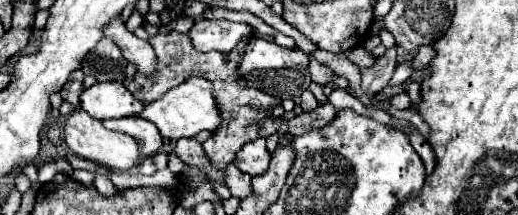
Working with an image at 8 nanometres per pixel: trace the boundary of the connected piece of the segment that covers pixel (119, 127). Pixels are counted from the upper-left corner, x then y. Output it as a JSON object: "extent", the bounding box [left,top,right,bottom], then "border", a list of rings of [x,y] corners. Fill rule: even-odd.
{"extent":[103,117,163,157],"border":[[[141,117],[109,119],[109,121],[103,121],[103,125],[109,127],[111,131],[119,131],[119,133],[131,135],[137,141],[139,153],[143,157],[153,157],[161,149],[161,145],[163,145],[157,127],[153,127],[153,123],[149,123],[149,121],[141,119]]]}

